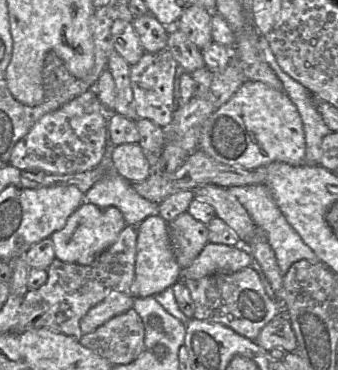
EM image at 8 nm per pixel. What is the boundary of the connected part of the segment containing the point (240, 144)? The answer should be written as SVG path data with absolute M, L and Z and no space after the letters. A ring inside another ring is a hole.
M246 80L233 96L205 121L198 149L222 164L245 169L273 162L298 166L305 162L306 142L301 116L285 92Z

